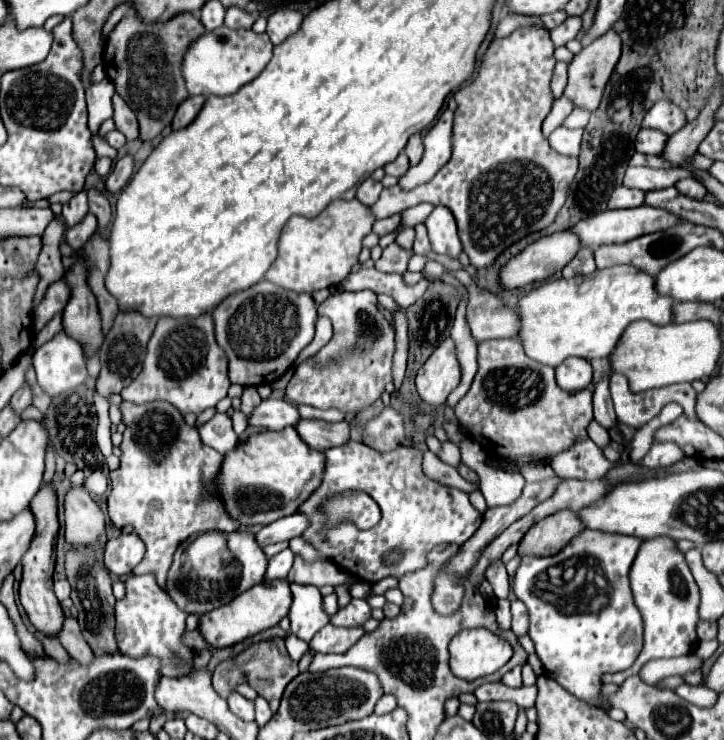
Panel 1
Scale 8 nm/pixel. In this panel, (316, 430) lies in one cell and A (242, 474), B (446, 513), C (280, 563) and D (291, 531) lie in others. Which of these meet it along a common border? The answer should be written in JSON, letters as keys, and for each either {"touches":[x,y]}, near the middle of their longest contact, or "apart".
{"A":{"touches":[307,442]},"B":{"touches":[335,446]},"C":"apart","D":"apart"}

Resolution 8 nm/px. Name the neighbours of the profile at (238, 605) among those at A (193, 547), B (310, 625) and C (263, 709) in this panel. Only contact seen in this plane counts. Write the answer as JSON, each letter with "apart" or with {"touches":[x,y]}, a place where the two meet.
{"A":{"touches":[233,598]},"B":{"touches":[291,598]},"C":"apart"}

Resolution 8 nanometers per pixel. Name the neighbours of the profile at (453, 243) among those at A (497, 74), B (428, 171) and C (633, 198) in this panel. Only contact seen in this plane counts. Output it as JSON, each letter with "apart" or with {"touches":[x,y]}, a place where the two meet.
{"A":{"touches":[455,221]},"B":"apart","C":"apart"}

